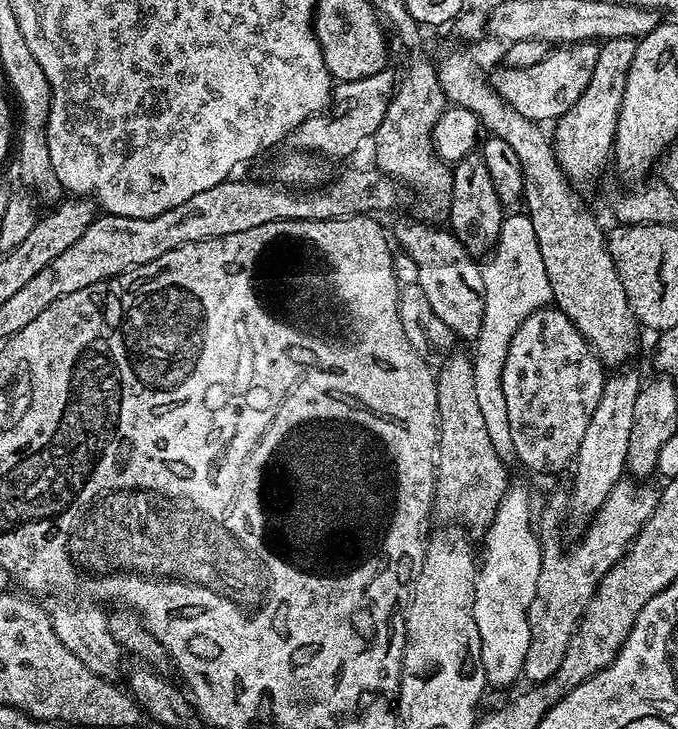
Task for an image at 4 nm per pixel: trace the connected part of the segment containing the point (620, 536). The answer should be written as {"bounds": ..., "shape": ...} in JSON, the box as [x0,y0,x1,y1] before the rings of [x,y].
{"bounds":[522,478,658,684],"shape":[[[621,478],[614,488],[608,492],[608,497],[604,502],[602,502],[600,508],[591,514],[590,519],[588,520],[590,521],[588,524],[588,529],[585,530],[584,537],[582,537],[577,544],[570,545],[569,548],[564,545],[564,536],[560,533],[560,527],[564,524],[564,504],[566,508],[565,497],[564,500],[560,496],[550,497],[548,500],[548,505],[541,510],[540,516],[538,512],[538,535],[540,538],[540,553],[542,554],[542,570],[538,574],[538,590],[534,590],[534,602],[530,602],[530,610],[528,611],[528,621],[530,622],[530,648],[526,650],[526,660],[524,662],[524,671],[522,673],[525,681],[528,679],[528,682],[531,682],[532,684],[540,684],[543,680],[548,680],[551,678],[552,675],[554,675],[558,670],[558,666],[562,666],[562,662],[566,658],[566,646],[570,646],[570,638],[576,632],[577,626],[580,625],[580,620],[584,617],[586,606],[594,598],[594,594],[598,590],[598,586],[602,582],[602,578],[606,578],[608,571],[611,570],[611,568],[628,553],[628,547],[636,541],[636,536],[642,530],[642,526],[650,518],[650,514],[654,514],[654,510],[656,509],[656,501],[658,499],[657,489],[640,489],[635,483],[639,484],[635,479]]]}

